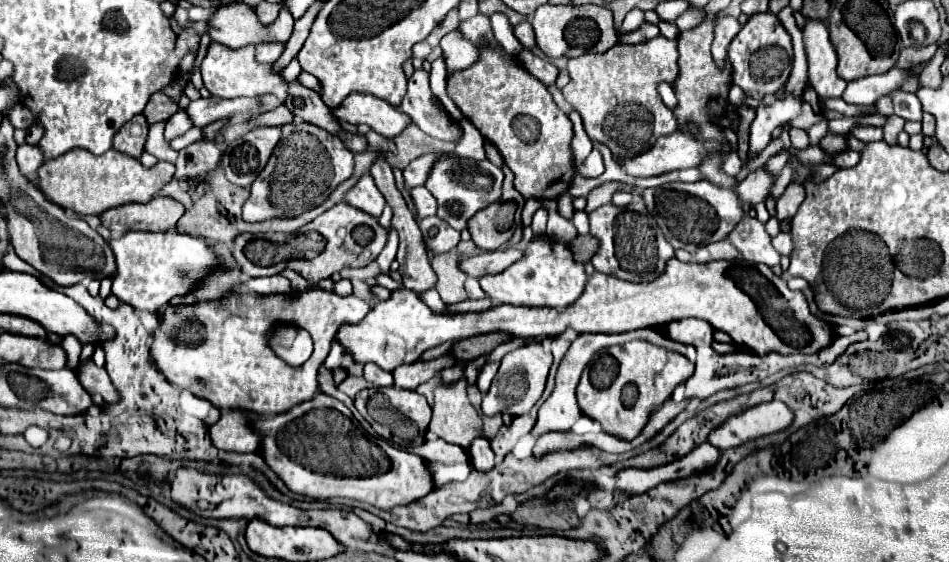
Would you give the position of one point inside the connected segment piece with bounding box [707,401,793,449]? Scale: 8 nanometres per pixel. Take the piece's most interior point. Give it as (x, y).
(765, 418)

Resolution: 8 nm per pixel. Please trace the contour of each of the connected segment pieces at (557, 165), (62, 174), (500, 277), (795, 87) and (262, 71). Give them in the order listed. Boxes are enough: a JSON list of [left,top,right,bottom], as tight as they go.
[[447,43,575,199],[39,149,175,215],[479,237,587,309],[749,7,809,159],[201,41,291,103]]

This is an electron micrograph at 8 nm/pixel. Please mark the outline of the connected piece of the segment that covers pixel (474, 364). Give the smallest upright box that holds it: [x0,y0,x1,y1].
[464,356,487,385]

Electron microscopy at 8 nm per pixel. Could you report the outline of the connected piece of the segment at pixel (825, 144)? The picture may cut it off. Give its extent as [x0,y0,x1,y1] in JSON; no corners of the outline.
[819,133,847,153]

